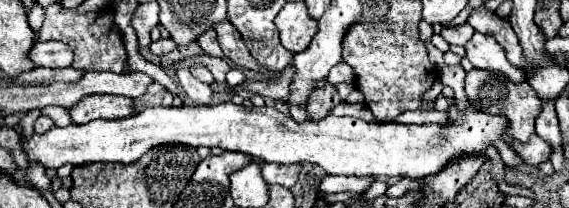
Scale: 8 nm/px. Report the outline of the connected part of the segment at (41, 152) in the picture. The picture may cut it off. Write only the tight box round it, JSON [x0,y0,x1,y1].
[20,101,552,179]

